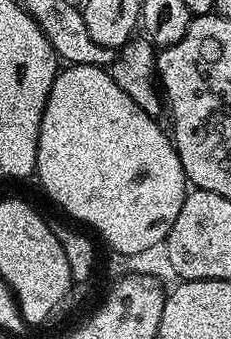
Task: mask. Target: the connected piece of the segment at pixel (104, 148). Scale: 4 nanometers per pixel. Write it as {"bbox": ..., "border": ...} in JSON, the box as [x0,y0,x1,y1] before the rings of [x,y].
{"bbox":[36,65,188,255],"border":[[[92,65],[63,66],[54,79],[42,114],[36,179],[42,182],[52,202],[59,203],[72,218],[87,223],[82,224],[87,228],[95,227],[97,238],[122,255],[138,255],[152,250],[157,243],[159,246],[172,229],[172,221],[176,221],[188,190],[171,136],[162,132],[154,118],[116,85],[107,68]]]}

